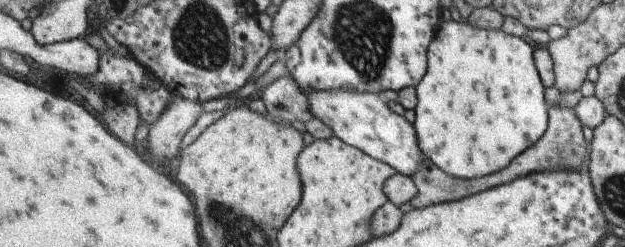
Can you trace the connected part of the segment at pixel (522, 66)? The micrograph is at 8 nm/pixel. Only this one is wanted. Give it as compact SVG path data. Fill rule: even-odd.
M467 20L463 23L457 23L457 21L443 21L435 39L431 42L428 53L428 70L427 75L423 78L423 81L416 87L418 93L418 104L415 109L415 121L414 126L418 133L419 145L423 153L434 161L435 165L439 166L439 169L443 169L445 173L450 173L453 177L463 179L483 179L487 175L493 175L497 171L503 171L507 169L521 153L531 149L533 145L537 145L545 133L550 124L550 104L546 99L546 86L542 82L538 66L535 61L535 50L529 45L526 39L520 37L513 37L513 35L507 35L502 29L497 31L491 31L490 29L479 29L479 27L473 27Z

